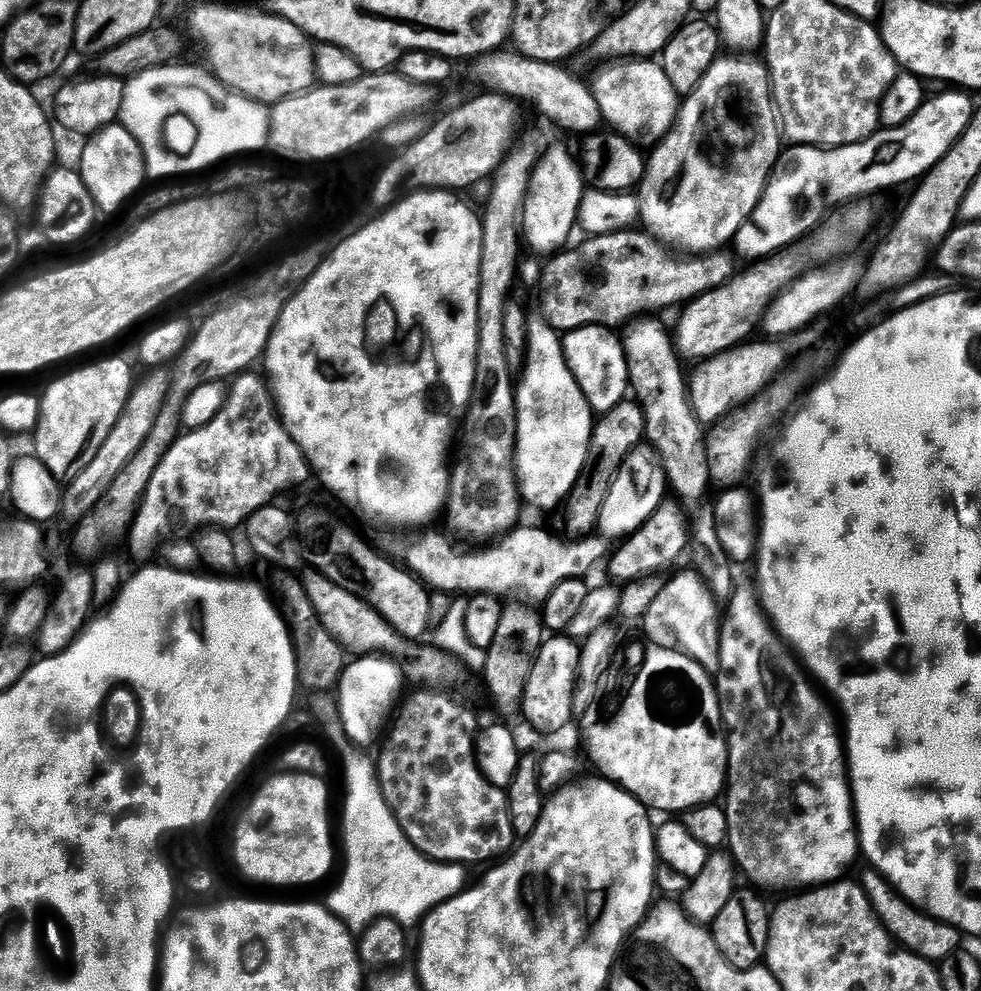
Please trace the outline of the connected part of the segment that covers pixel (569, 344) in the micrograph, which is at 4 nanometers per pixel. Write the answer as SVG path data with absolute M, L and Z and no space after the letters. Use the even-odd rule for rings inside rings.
M591 324L585 328L579 328L578 330L567 333L564 354L568 367L575 370L575 378L580 383L580 389L586 394L593 413L603 414L614 410L614 406L618 406L626 398L625 393L630 388L628 383L628 363L621 360L621 357L624 355L624 346L621 337L613 329L598 324ZM580 356L584 359L584 368L579 369Z

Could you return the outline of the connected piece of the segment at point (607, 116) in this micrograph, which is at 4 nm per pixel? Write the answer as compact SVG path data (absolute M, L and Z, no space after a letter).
M632 58L605 68L608 69L594 83L603 123L612 127L609 129L613 133L623 136L633 145L655 146L661 143L676 123L676 114L682 103L666 70L652 58Z

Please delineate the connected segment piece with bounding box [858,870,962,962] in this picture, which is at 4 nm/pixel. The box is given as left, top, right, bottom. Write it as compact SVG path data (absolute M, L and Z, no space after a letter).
M867 871L858 876L858 882L864 888L864 893L870 898L872 908L875 910L877 918L884 924L884 929L901 948L907 948L909 952L916 953L924 960L941 962L940 960L946 959L952 951L955 953L961 947L961 945L959 946L960 939L962 939L960 929L944 920L934 919L927 912L905 900L879 872Z

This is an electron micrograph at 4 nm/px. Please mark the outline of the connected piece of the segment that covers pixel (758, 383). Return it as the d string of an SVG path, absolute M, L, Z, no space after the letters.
M745 342L723 352L720 356L709 356L699 365L696 373L691 373L687 381L688 398L692 402L692 410L700 419L701 425L711 426L717 420L727 416L733 408L741 403L747 403L753 396L773 379L777 371L776 363L780 356L776 352L768 352L764 344Z

